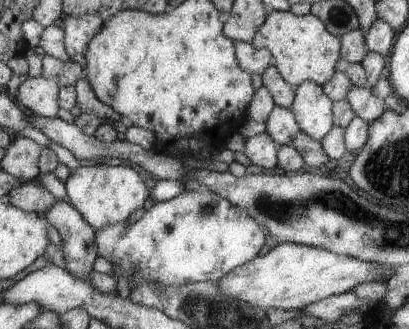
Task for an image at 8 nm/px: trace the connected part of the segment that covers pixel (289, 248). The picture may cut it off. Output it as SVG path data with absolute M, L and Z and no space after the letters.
M283 242L271 245L266 254L234 268L216 284L228 298L263 308L265 312L269 308L299 311L329 296L354 291L362 282L380 281L380 268L380 263L339 255L330 249Z

